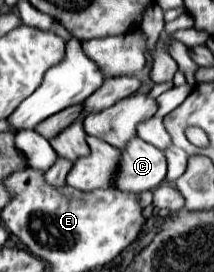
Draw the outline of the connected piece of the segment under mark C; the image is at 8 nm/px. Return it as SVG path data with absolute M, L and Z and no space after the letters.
M134 137L122 151L116 187L120 191L152 191L166 179L166 155L152 143Z

